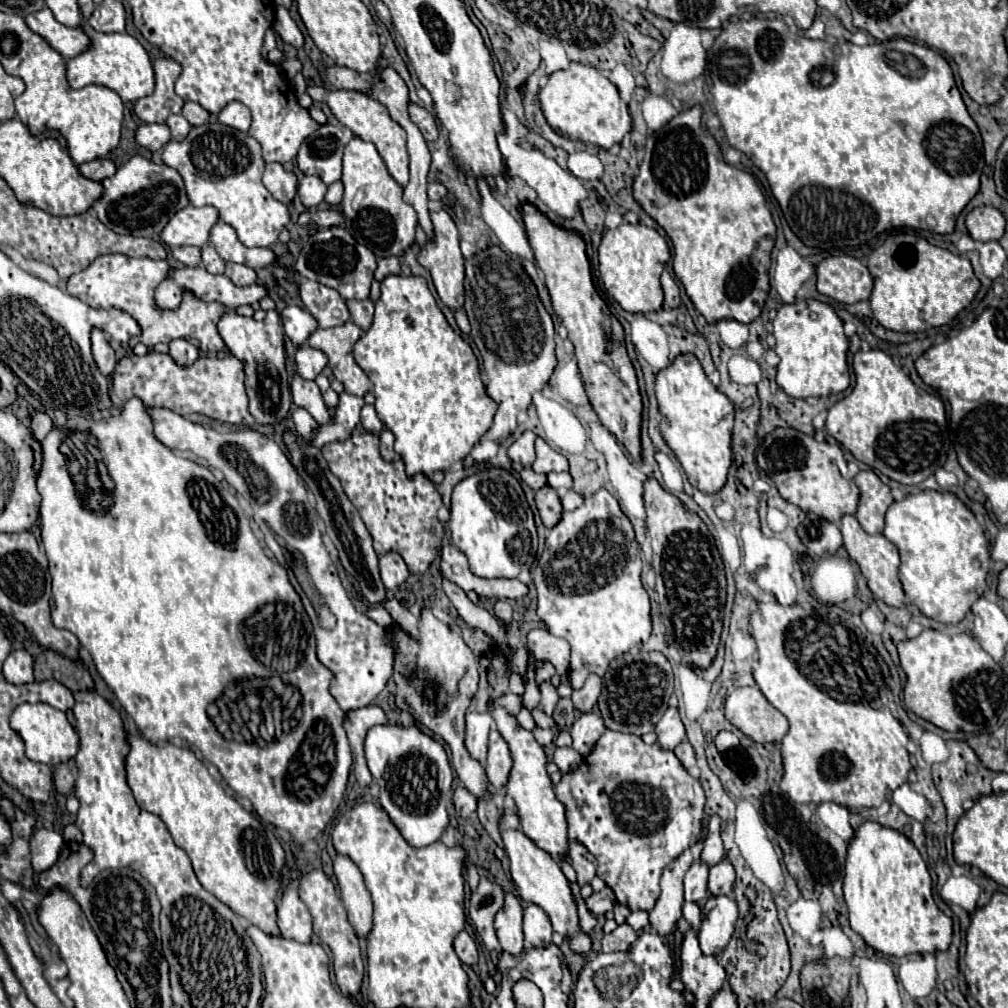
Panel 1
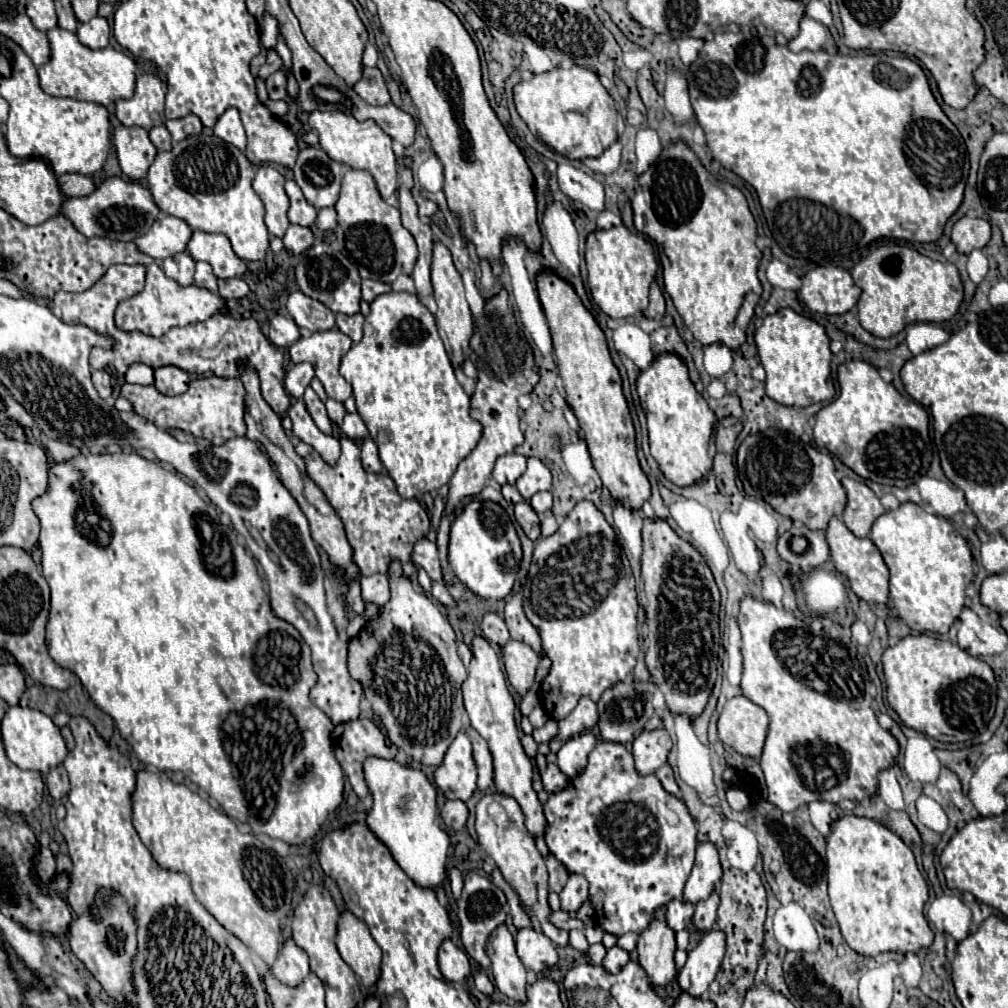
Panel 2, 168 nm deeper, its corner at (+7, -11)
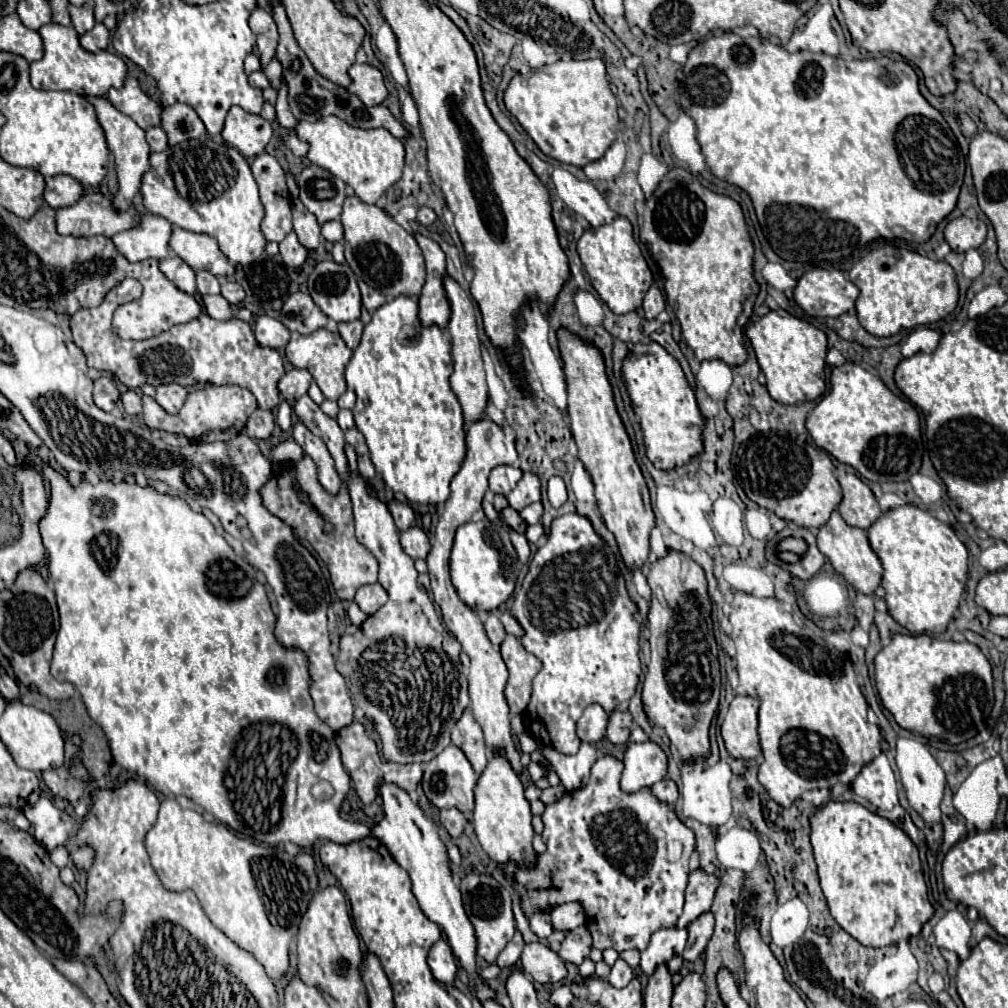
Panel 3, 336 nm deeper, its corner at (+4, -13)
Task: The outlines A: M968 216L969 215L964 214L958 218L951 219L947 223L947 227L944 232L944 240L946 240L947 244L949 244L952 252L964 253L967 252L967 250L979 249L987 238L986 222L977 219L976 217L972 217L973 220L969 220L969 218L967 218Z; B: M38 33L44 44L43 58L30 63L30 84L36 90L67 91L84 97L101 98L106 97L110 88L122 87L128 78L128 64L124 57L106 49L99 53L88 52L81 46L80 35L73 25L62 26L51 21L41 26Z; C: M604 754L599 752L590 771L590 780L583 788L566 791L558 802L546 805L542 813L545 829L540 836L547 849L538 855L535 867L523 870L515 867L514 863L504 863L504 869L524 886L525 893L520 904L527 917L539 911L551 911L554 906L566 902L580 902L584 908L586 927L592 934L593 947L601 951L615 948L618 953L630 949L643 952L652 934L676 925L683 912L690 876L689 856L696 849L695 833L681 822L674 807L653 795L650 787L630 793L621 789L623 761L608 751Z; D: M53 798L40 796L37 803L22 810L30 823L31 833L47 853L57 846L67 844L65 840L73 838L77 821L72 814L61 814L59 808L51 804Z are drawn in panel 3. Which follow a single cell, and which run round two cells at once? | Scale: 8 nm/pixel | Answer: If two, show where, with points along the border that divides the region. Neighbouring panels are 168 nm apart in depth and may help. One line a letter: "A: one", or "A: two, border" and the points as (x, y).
A: one
B: one
C: one
D: one

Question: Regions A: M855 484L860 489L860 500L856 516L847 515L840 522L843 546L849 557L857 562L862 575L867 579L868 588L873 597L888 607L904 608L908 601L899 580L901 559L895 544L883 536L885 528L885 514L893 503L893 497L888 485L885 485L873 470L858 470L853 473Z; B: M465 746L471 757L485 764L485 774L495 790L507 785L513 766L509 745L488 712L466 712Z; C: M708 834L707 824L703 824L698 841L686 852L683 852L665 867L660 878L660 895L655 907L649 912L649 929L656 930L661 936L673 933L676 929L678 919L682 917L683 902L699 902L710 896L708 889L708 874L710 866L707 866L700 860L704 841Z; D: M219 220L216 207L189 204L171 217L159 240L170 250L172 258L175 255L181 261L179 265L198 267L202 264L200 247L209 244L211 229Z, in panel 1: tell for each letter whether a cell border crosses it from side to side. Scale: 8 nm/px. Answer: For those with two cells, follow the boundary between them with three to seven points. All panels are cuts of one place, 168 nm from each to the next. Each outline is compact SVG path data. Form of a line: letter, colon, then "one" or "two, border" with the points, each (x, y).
A: two, border (856, 516), (856, 521), (867, 532), (870, 534), (881, 534)
B: two, border (493, 724), (489, 729), (485, 763)
C: two, border (699, 859), (697, 858), (690, 865), (684, 875), (684, 901)
D: two, border (199, 248), (196, 245), (177, 245), (169, 249)

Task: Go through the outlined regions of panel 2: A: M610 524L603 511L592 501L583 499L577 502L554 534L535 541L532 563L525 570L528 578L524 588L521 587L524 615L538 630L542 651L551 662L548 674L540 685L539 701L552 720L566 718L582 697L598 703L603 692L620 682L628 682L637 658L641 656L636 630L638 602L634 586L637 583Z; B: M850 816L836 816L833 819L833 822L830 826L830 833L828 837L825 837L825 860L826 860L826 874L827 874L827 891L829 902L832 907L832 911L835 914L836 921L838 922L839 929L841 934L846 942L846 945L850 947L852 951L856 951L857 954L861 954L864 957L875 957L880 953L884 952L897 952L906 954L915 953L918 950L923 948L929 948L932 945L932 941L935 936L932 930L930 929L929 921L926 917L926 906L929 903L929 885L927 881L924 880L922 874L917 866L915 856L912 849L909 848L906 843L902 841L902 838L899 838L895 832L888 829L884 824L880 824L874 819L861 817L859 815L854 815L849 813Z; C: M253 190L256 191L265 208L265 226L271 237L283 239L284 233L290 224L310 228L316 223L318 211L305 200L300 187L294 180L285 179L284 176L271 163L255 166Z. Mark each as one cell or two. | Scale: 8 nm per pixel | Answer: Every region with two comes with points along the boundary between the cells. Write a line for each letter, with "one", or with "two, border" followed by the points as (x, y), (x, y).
A: one
B: one
C: two, border (285, 179), (284, 190), (288, 199), (286, 215), (291, 222)

